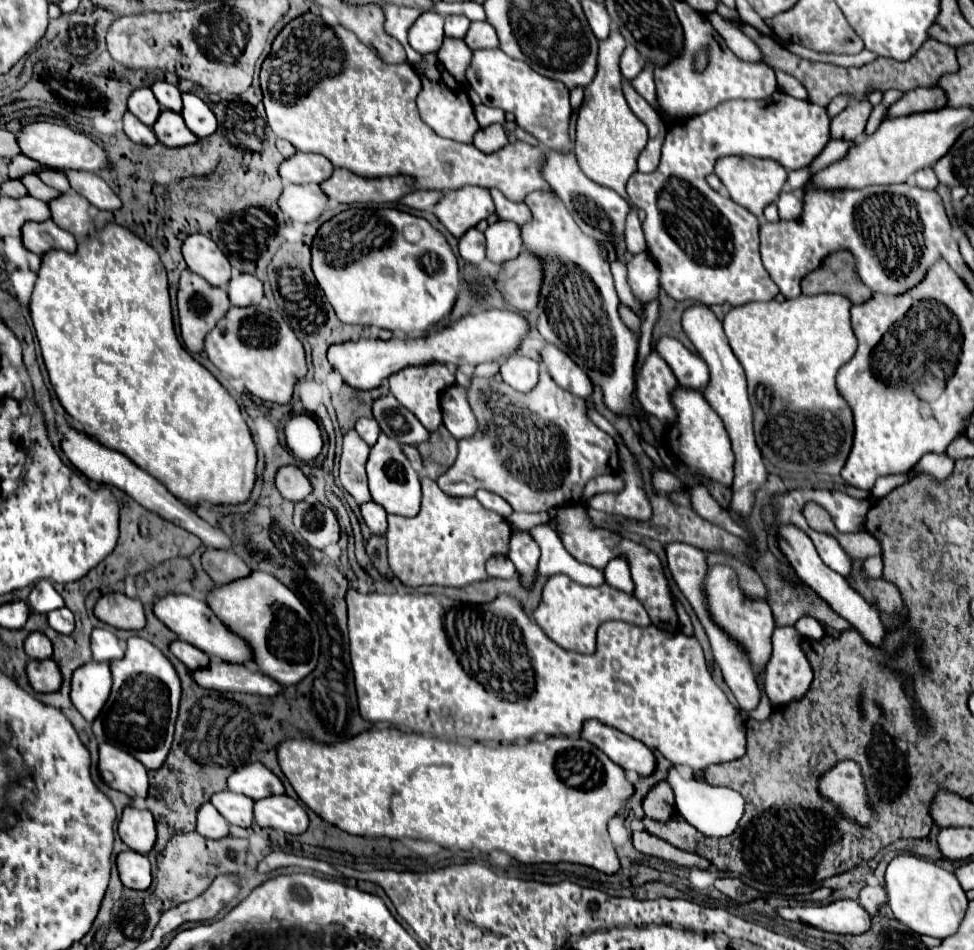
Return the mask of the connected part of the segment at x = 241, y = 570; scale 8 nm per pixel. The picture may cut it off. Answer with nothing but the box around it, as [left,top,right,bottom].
[203,550,251,586]

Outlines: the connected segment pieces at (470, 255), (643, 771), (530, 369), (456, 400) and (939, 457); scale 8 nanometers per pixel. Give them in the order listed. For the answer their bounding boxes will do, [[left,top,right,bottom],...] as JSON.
[[459,228,485,266],[583,720,657,776],[499,356,539,392],[441,384,477,438],[915,452,953,480]]

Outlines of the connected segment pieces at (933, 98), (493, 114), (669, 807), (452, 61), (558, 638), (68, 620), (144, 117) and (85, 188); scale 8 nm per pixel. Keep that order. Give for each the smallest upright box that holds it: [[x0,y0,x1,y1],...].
[[887,88,947,118],[475,104,505,126],[643,782,673,816],[437,36,471,80],[533,574,649,654],[49,608,75,634],[129,88,161,126],[65,170,121,210]]

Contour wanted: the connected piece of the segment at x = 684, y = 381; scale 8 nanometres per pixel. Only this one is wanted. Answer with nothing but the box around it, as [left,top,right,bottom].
[655,336,709,390]

